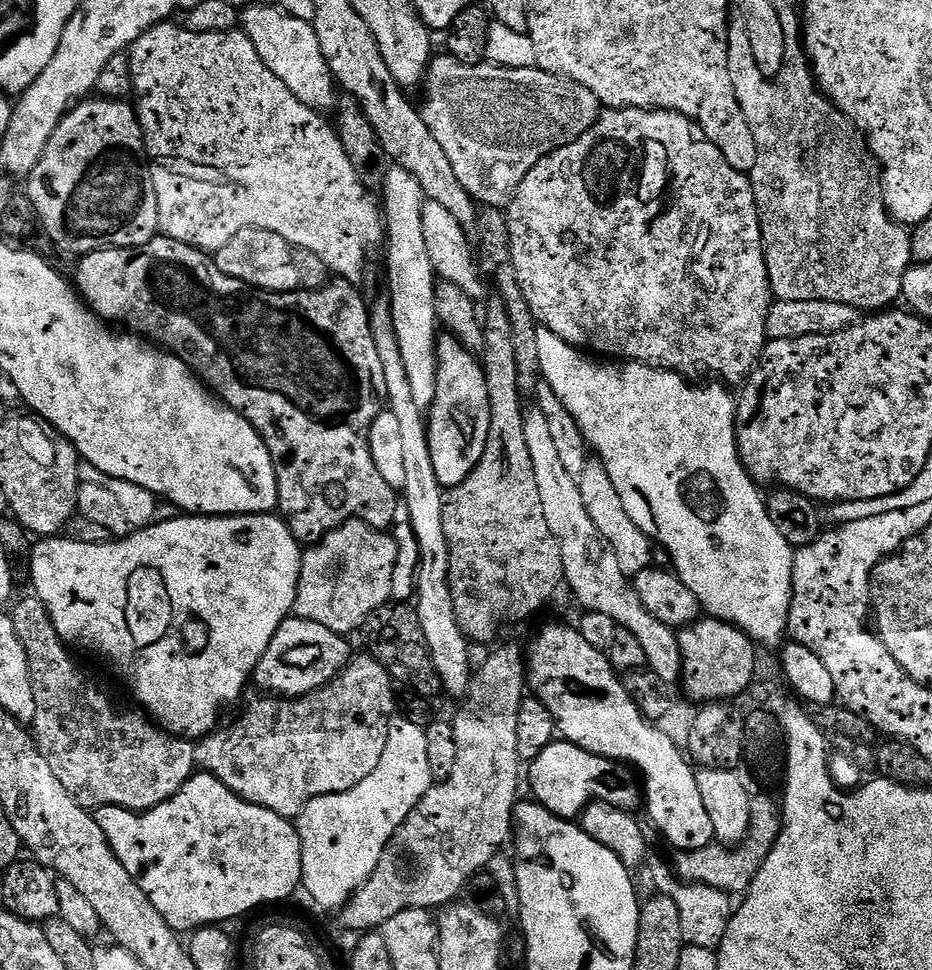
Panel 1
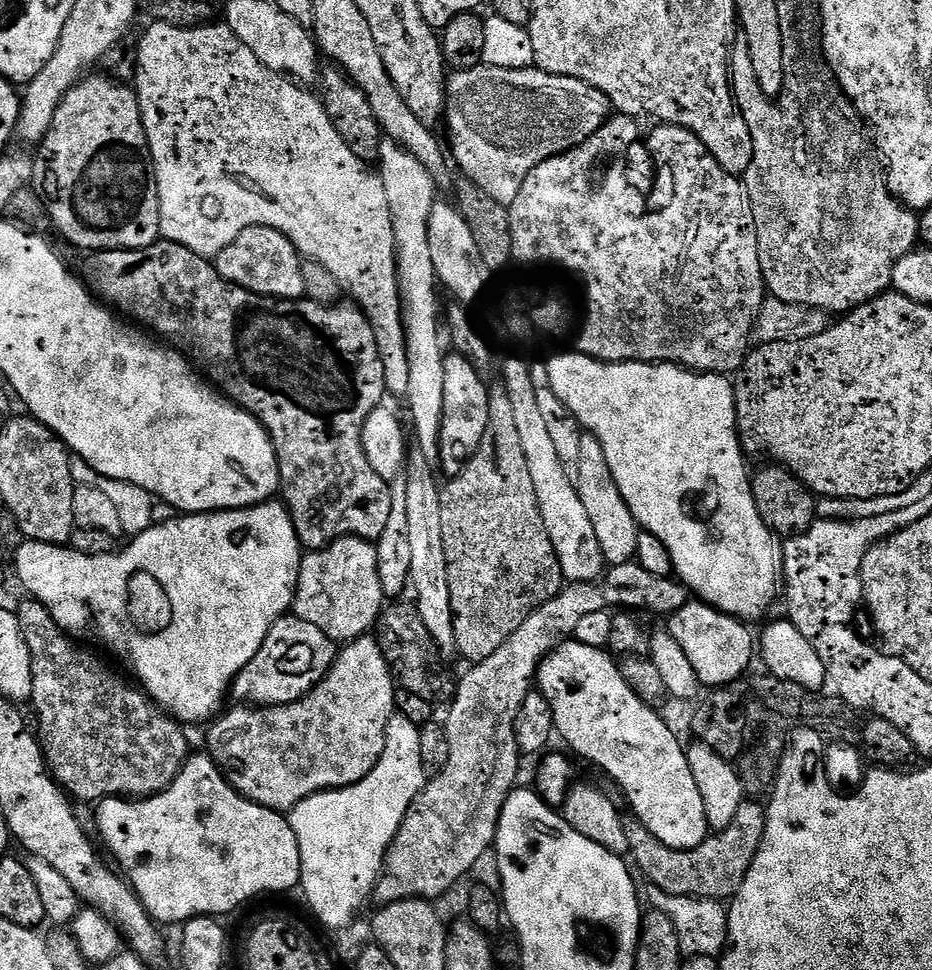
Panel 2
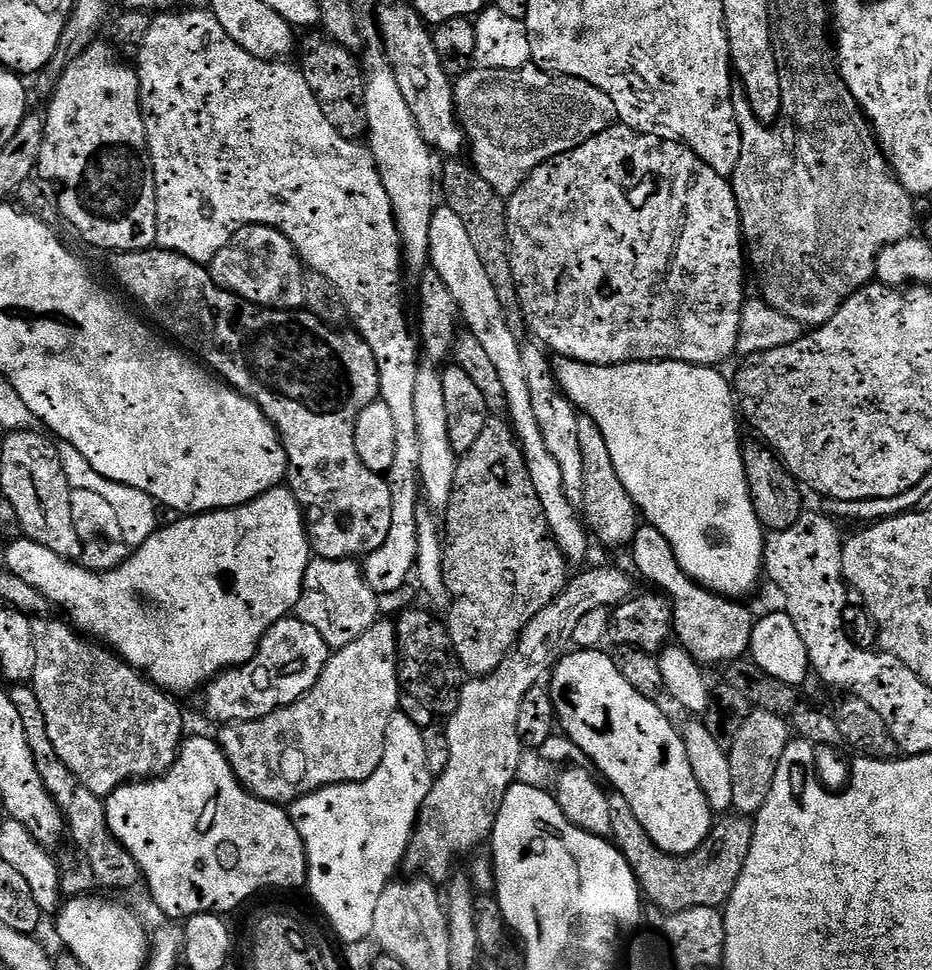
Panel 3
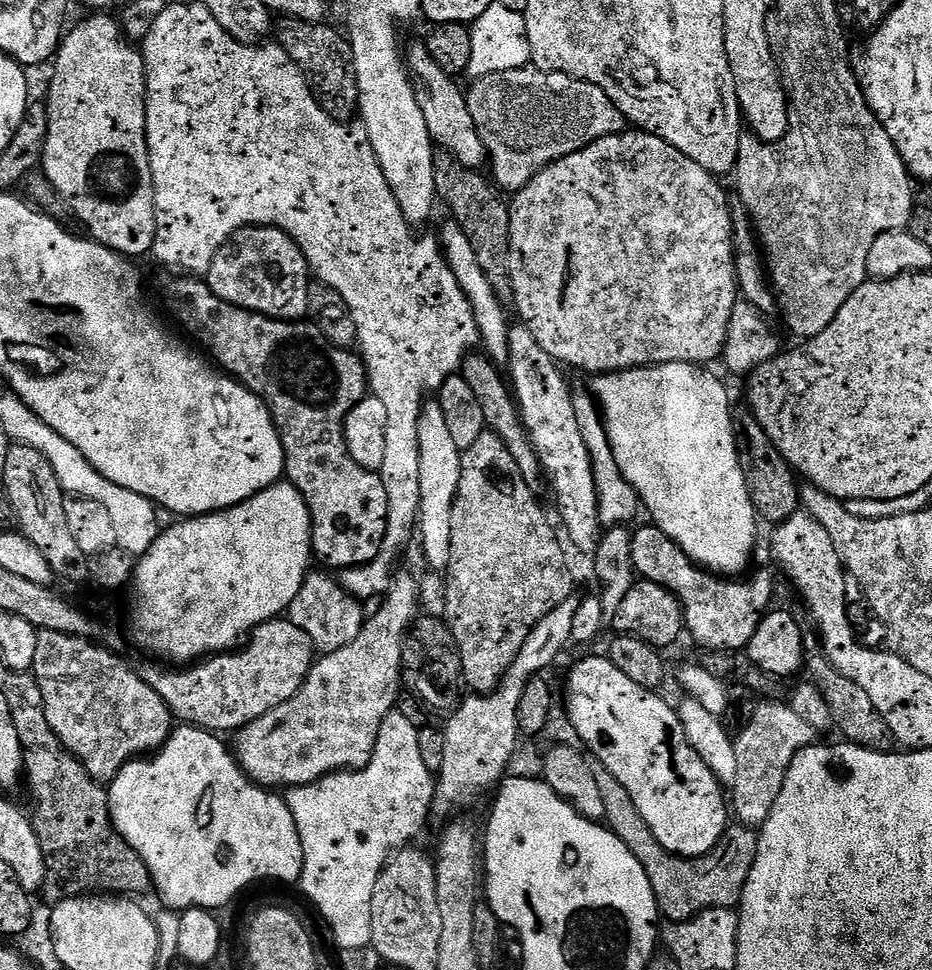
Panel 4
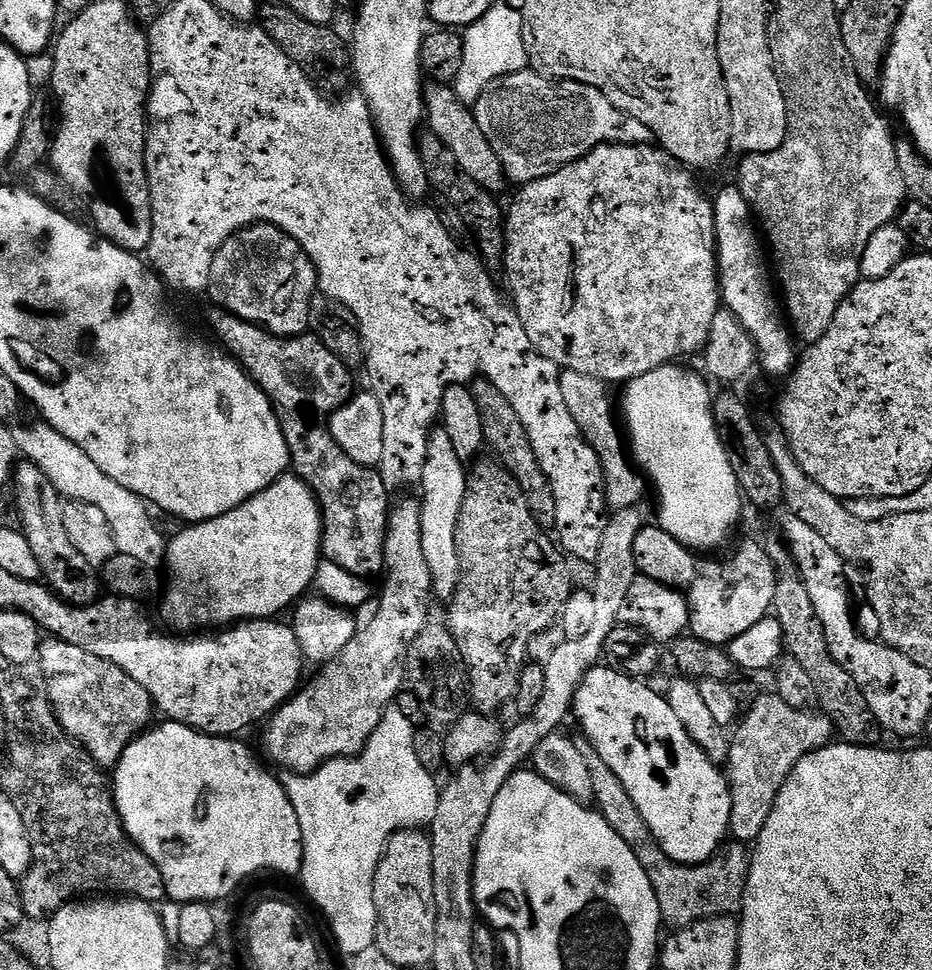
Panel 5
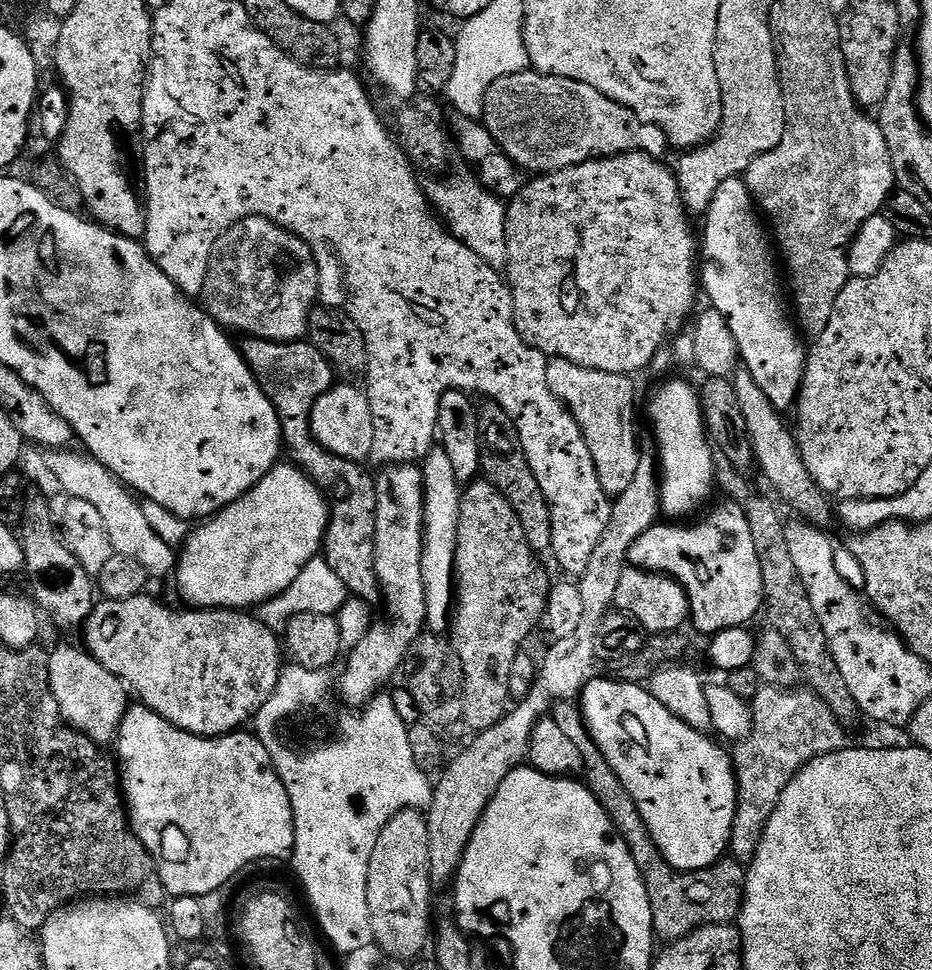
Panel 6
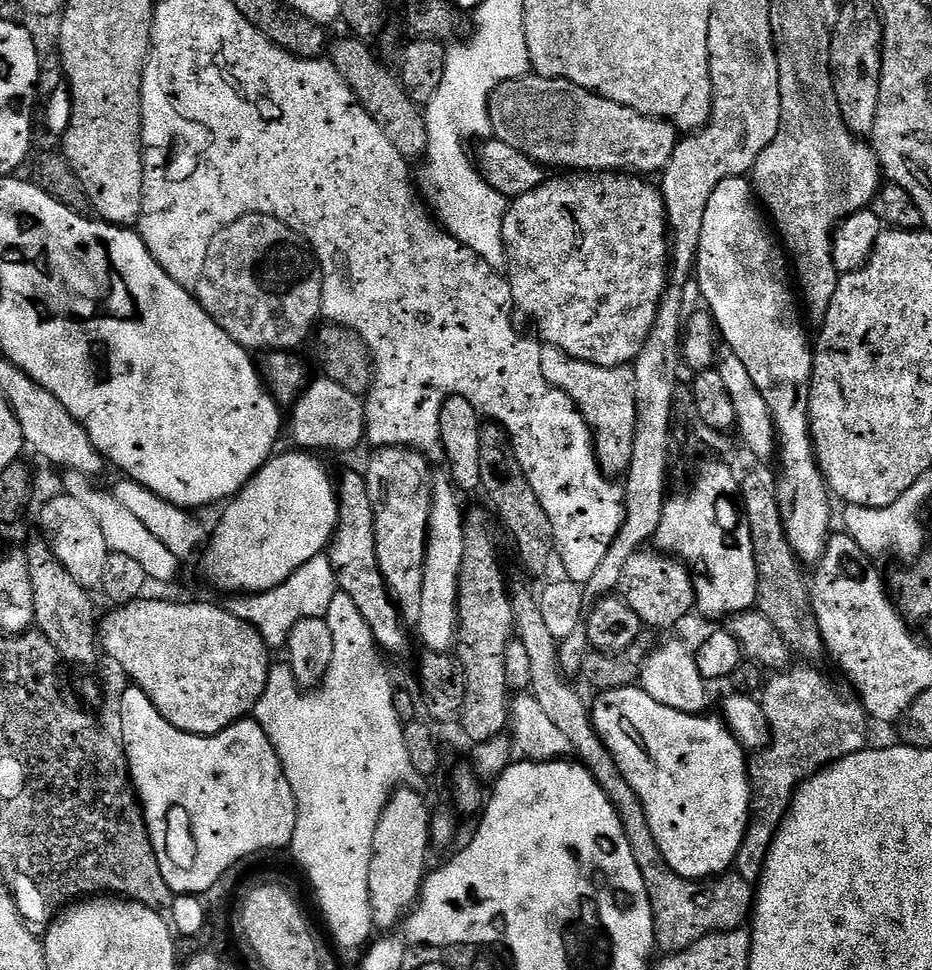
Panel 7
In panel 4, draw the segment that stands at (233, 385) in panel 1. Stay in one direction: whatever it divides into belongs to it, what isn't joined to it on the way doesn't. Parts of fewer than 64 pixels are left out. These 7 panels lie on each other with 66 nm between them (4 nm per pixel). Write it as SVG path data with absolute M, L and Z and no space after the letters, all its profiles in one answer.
M188 274L177 277L168 284L168 304L180 319L181 326L204 343L203 351L227 375L249 388L268 407L268 413L280 431L287 483L300 491L312 519L313 557L335 570L360 568L378 558L388 525L386 486L382 486L379 472L371 472L354 462L344 437L344 420L369 391L363 359L355 351L331 344L311 322L275 320L227 304L208 289L203 279Z

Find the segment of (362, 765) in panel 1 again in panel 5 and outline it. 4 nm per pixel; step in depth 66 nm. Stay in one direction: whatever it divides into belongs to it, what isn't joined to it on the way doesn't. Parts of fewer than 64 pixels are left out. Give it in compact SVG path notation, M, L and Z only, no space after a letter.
M400 500L391 505L388 513L388 533L384 535L384 589L378 592L378 607L371 620L350 638L350 642L329 664L323 665L312 681L305 683L287 704L277 708L268 717L264 728L264 752L280 768L289 773L314 772L328 760L340 756L359 756L370 734L384 717L384 711L393 707L394 701L406 684L408 651L430 623L428 599L433 599L432 579L426 566L426 554L422 554L422 518L420 501Z

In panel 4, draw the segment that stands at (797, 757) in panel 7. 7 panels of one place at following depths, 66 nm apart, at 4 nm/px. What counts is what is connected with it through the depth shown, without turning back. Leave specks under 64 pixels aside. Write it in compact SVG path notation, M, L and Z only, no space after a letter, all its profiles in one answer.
M760 702L760 705L753 710L748 725L740 733L735 733L734 736L736 772L730 781L730 787L732 787L732 792L730 788L730 812L735 819L736 816L740 819L737 821L743 827L753 830L759 829L760 825L766 822L766 818L770 818L770 810L774 810L774 802L782 790L782 782L790 770L790 762L794 762L797 754L803 748L809 747L813 743L812 739L814 739L812 728L806 726L806 722L802 722L802 718L798 718L798 714L794 714L794 710L788 707L787 703L768 703L772 702Z

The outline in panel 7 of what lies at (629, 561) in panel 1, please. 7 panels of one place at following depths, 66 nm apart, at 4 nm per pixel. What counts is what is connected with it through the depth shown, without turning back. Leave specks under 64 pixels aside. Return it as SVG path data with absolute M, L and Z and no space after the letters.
M544 344L540 350L542 378L551 388L562 390L578 406L596 445L596 460L605 469L627 469L634 450L634 426L638 422L638 402L634 402L634 370L631 366L611 368L582 362L558 350L558 346Z

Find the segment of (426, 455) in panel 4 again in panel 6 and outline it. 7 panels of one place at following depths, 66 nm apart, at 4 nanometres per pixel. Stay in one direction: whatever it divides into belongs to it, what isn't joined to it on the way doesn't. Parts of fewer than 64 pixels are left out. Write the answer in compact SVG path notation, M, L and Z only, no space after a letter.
M433 447L427 458L422 461L424 473L424 545L422 546L422 582L426 586L426 625L432 634L449 631L450 617L454 612L454 581L456 578L456 539L458 538L458 514L460 513L460 494L462 486L454 478L454 465L442 447Z

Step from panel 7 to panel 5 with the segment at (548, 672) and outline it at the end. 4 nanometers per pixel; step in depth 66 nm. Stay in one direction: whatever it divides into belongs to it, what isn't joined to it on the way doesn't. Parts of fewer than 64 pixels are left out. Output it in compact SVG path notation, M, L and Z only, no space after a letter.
M577 735L575 742L579 752L582 753L582 758L586 758L587 768L590 769L590 782L594 785L592 800L595 807L600 815L606 818L606 822L610 822L610 830L614 830L614 834L618 834L618 838L622 838L622 842L626 842L626 846L630 846L630 850L634 850L634 858L638 858L638 862L642 862L642 870L646 870L646 878L650 878L650 886L654 886L654 898L658 898L661 921L667 927L669 924L672 930L679 930L689 928L699 920L709 920L711 916L731 916L739 913L740 905L744 902L744 891L748 881L749 849L739 842L728 842L717 848L715 854L706 862L675 864L660 849L658 841L652 837L652 832L646 826L642 814L638 814L636 807L632 805L630 794L626 794L626 786L622 786L622 782L618 782L618 774L614 774L614 770L610 770L610 766L606 766L606 762L602 762L598 750L594 750L594 746L584 735Z

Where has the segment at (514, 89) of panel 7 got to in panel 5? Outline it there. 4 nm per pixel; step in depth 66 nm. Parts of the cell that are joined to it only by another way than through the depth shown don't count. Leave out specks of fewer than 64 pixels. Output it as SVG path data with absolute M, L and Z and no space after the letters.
M531 70L506 74L490 82L476 103L471 105L471 110L478 122L478 130L486 134L486 142L490 142L494 154L498 154L498 162L502 162L504 173L516 186L546 178L603 144L652 144L654 140L649 128L642 126L638 118L630 118L630 114L618 110L618 106L614 106L610 98L597 88L573 80L553 80L551 76L542 76Z

